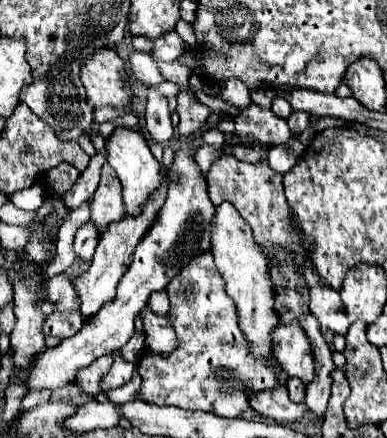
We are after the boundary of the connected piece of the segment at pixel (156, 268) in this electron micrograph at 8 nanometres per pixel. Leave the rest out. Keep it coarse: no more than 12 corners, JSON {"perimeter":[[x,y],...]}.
{"perimeter":[[175,151],[167,199],[113,301],[35,357],[29,389],[59,389],[123,347],[153,291],[211,249],[215,205]]}

